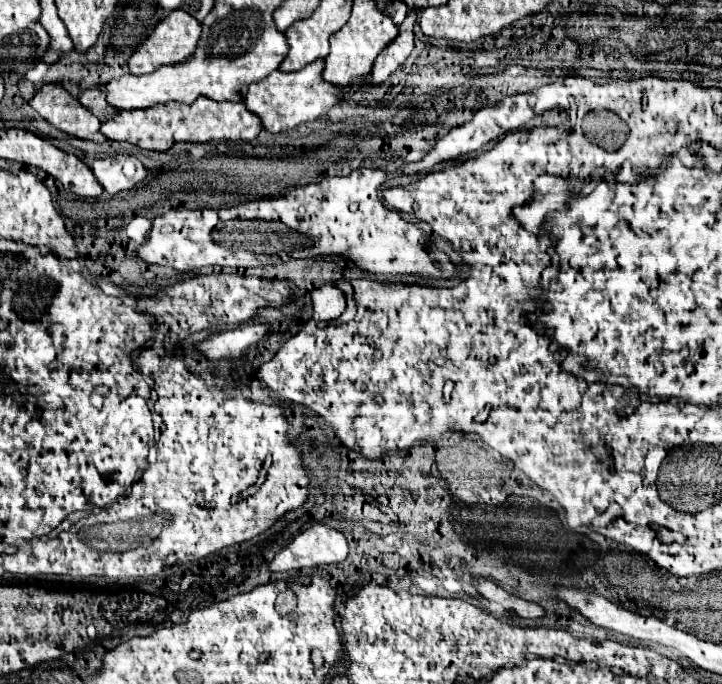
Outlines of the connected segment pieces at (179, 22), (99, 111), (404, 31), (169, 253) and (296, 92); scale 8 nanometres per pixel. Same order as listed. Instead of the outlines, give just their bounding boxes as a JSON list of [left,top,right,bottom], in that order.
[[129,9,201,75],[77,89,119,121],[369,11,415,85],[139,209,229,271],[245,61,341,133]]

